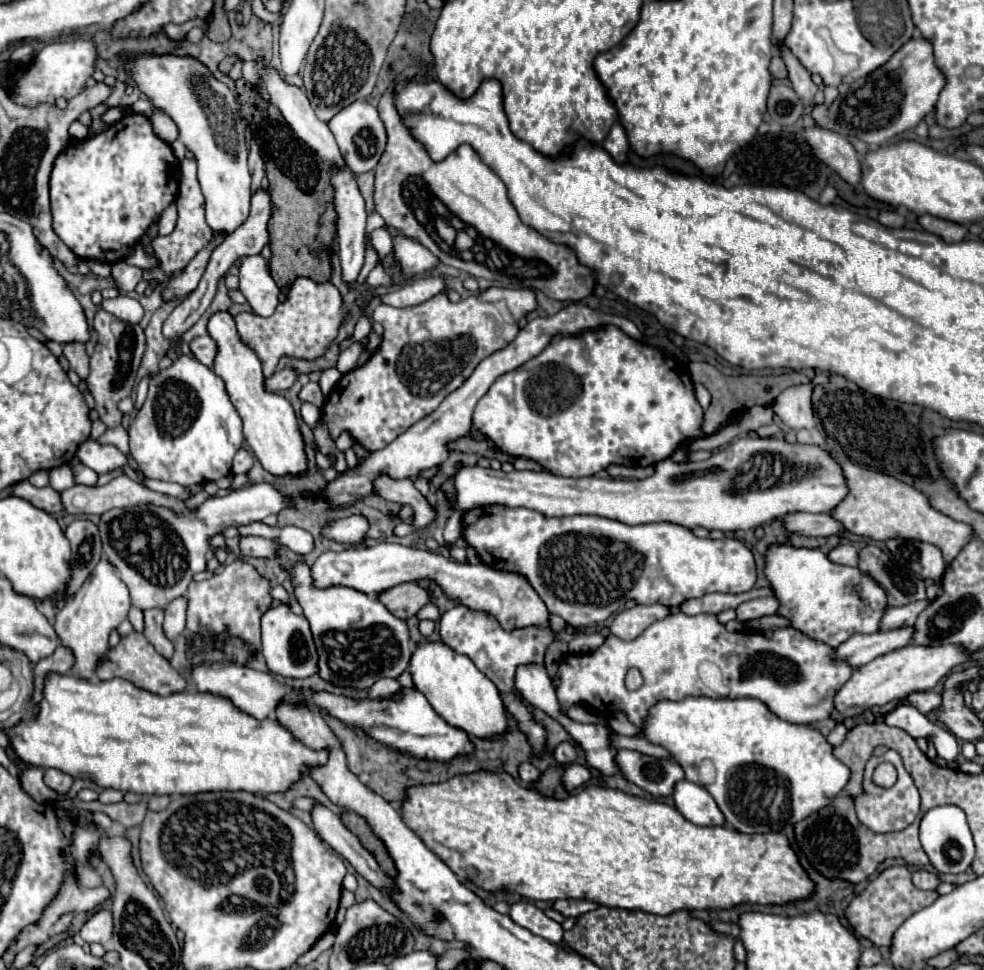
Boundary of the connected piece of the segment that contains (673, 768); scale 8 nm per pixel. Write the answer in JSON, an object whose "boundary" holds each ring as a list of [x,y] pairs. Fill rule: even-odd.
{"boundary":[[[618,749],[614,757],[622,777],[652,797],[668,797],[674,785],[684,779],[684,771],[678,763],[668,759],[656,759],[630,749]]]}

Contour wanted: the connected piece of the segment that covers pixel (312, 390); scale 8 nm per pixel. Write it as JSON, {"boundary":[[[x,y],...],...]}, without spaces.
{"boundary":[[[310,381],[310,383],[300,391],[300,399],[314,403],[318,409],[322,409],[322,405],[326,403],[326,395],[320,391],[318,383],[314,383],[314,381]]]}

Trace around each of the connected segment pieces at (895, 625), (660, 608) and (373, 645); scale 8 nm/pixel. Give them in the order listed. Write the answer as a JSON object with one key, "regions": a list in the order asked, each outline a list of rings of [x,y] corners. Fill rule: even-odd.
{"regions":[[[[928,601],[922,603],[908,603],[902,607],[892,607],[886,609],[886,613],[880,619],[880,629],[878,631],[894,631],[900,627],[910,627],[914,619],[928,607]]],[[[636,605],[632,609],[626,609],[616,615],[616,619],[610,625],[610,633],[616,635],[618,639],[632,641],[636,639],[644,629],[648,629],[654,621],[664,619],[670,613],[668,607],[664,605]]],[[[296,563],[292,569],[288,569],[294,585],[294,595],[304,611],[304,617],[310,621],[314,643],[318,647],[318,667],[320,667],[320,677],[338,685],[338,687],[356,687],[356,689],[368,689],[374,681],[380,677],[392,677],[396,679],[410,663],[412,647],[410,647],[410,637],[408,637],[408,627],[402,619],[390,615],[382,603],[376,599],[370,599],[368,595],[362,595],[360,591],[354,591],[350,587],[334,585],[320,589],[314,585],[310,567],[306,563]]]]}

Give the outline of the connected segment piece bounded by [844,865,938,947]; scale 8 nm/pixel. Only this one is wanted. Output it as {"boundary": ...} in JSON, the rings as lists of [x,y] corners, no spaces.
{"boundary":[[[898,865],[882,871],[882,875],[872,879],[868,887],[848,903],[848,907],[844,909],[844,917],[860,937],[866,937],[878,947],[888,947],[894,931],[902,925],[902,921],[906,921],[912,913],[926,907],[928,903],[934,903],[936,897],[936,891],[916,889],[912,883],[912,873],[906,867]]]}

